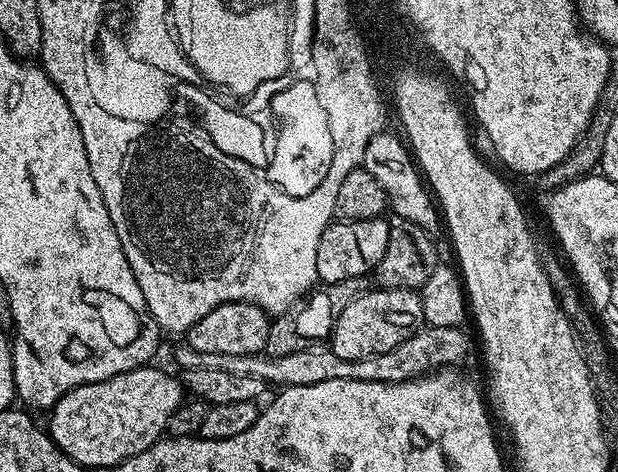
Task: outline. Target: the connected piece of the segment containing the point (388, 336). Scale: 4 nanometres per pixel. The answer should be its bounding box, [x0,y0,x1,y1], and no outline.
[329,288,423,360]

